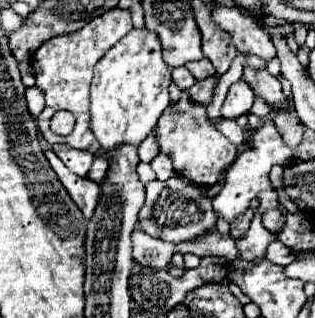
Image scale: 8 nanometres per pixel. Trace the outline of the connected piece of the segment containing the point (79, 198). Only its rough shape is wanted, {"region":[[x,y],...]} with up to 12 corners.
{"region":[[52,149],[50,167],[86,219],[94,215],[100,185],[74,175]]}

